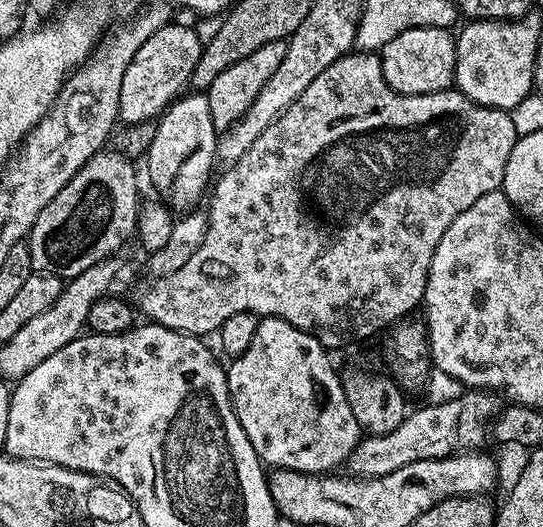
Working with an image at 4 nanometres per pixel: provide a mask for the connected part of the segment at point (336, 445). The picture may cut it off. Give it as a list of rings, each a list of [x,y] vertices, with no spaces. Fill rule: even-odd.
[[[260,317],[249,348],[226,367],[235,415],[264,467],[323,476],[334,471],[334,466],[342,467],[358,444],[361,431],[343,391],[340,371],[335,371],[330,357],[327,347],[309,336],[309,332],[301,332],[280,318]]]

